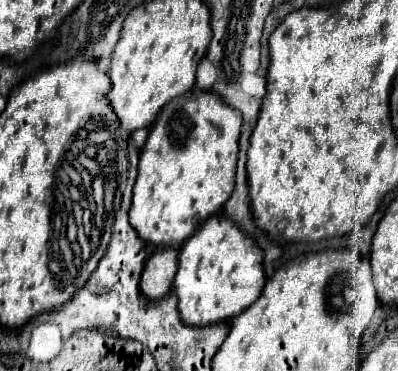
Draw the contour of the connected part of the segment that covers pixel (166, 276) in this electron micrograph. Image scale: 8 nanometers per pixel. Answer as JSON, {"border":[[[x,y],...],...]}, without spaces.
{"border":[[[158,248],[146,262],[140,290],[144,296],[156,300],[166,296],[172,290],[172,280],[178,270],[178,250],[176,248]]]}

